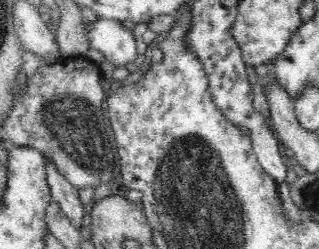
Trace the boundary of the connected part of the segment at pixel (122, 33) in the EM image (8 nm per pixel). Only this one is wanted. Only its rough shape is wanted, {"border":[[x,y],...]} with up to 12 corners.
{"border":[[118,21],[85,23],[92,51],[114,66],[140,64],[135,36]]}

